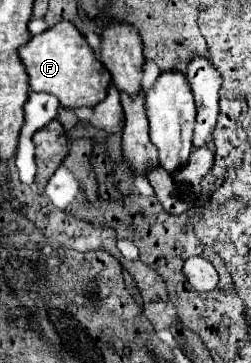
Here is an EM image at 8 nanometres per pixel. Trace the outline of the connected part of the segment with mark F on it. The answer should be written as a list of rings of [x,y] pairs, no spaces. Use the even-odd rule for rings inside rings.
[[[61,21],[55,27],[33,35],[19,49],[19,59],[25,65],[31,89],[37,93],[45,91],[55,95],[65,109],[95,107],[99,101],[105,99],[107,85],[111,83],[111,75],[95,59],[85,37],[69,21]]]

